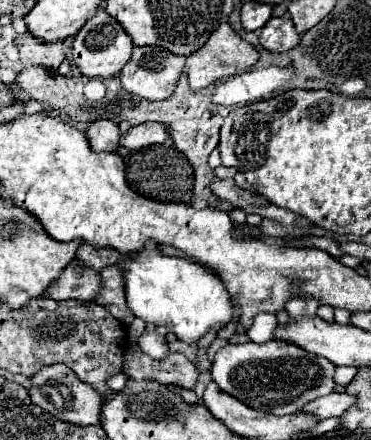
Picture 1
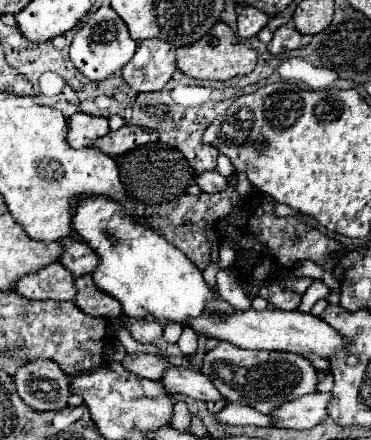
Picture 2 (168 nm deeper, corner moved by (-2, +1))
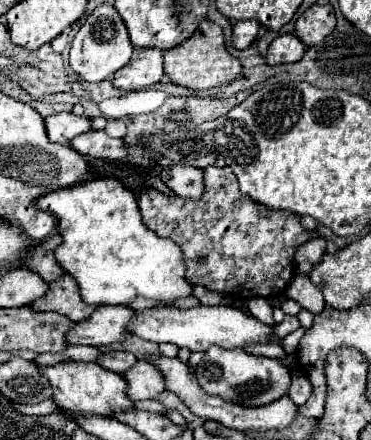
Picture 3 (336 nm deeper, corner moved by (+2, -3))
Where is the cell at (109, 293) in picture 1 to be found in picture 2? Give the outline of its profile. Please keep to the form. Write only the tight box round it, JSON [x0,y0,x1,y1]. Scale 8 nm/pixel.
[75,275,123,317]

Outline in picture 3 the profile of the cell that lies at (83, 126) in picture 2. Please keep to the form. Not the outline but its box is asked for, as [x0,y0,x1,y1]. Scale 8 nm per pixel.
[45,113,91,145]

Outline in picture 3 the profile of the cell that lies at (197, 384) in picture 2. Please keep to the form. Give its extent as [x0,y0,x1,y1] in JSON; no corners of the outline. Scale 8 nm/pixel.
[125,361,167,401]

